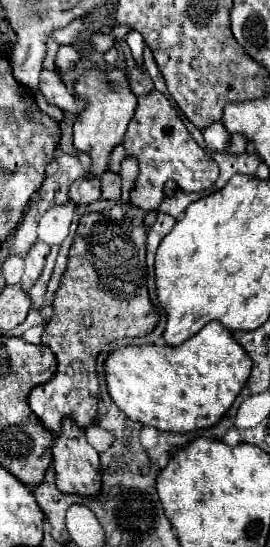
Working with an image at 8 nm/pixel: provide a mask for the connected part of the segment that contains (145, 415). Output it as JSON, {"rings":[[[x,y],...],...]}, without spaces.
{"rings":[[[208,322],[196,336],[192,336],[190,340],[186,340],[180,346],[124,346],[124,348],[118,348],[116,352],[112,352],[106,360],[106,382],[108,382],[108,390],[110,390],[110,396],[116,402],[116,406],[130,420],[140,422],[144,426],[154,426],[156,430],[162,430],[162,432],[192,432],[192,430],[198,430],[198,428],[212,428],[230,410],[236,396],[244,388],[250,372],[252,372],[252,360],[248,358],[248,354],[244,354],[244,348],[232,338],[232,334],[220,322]]]}

